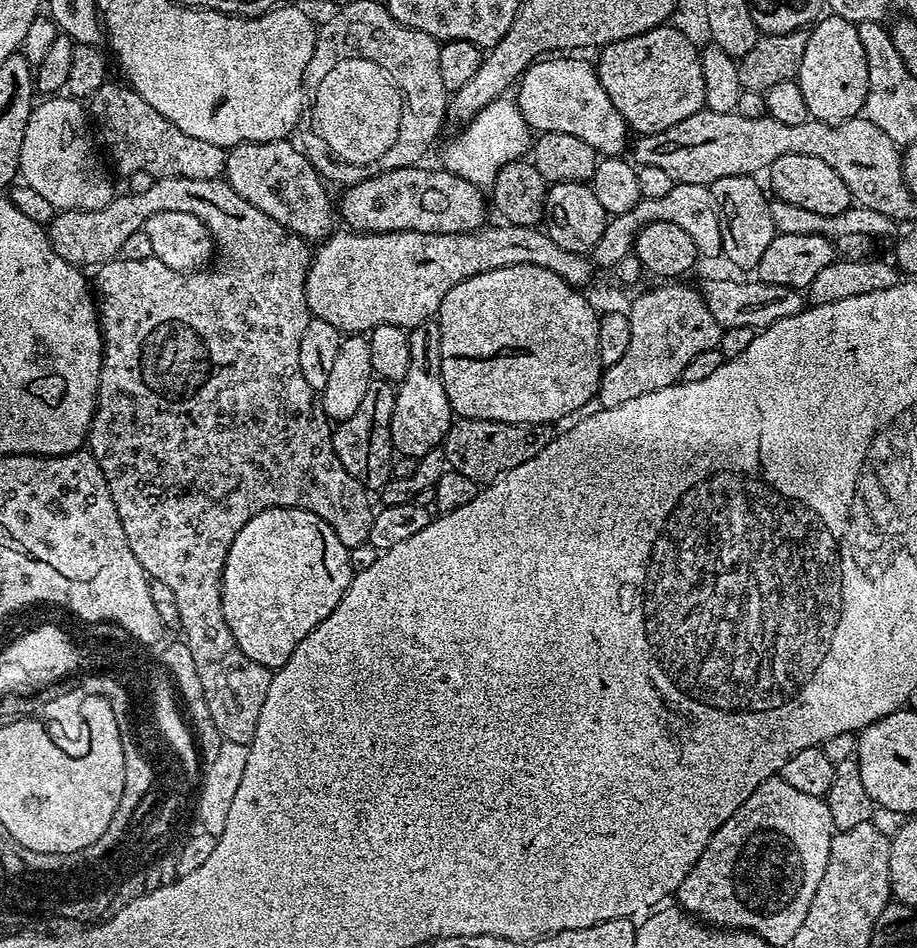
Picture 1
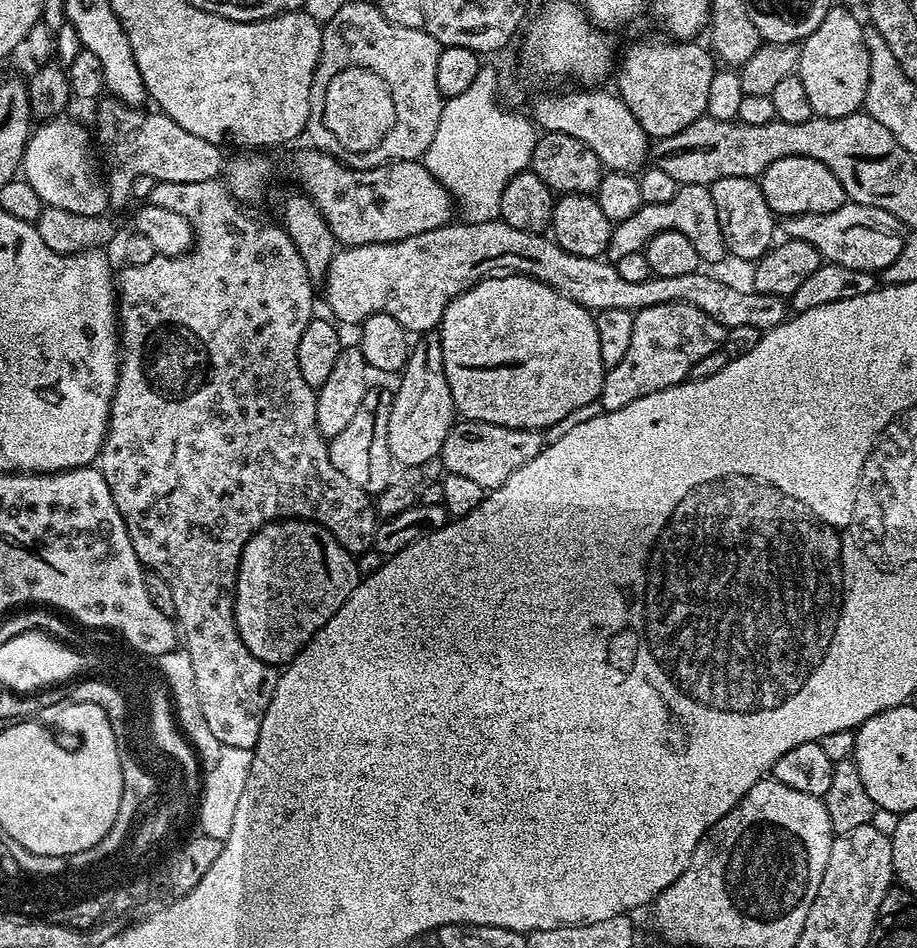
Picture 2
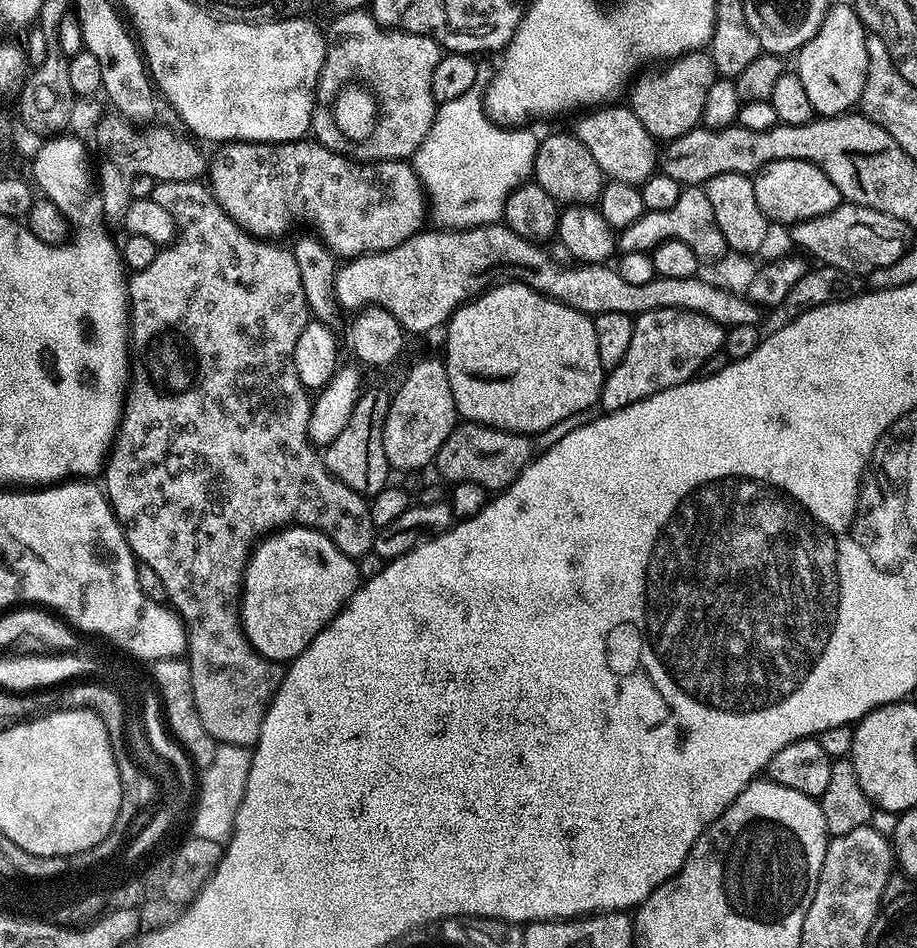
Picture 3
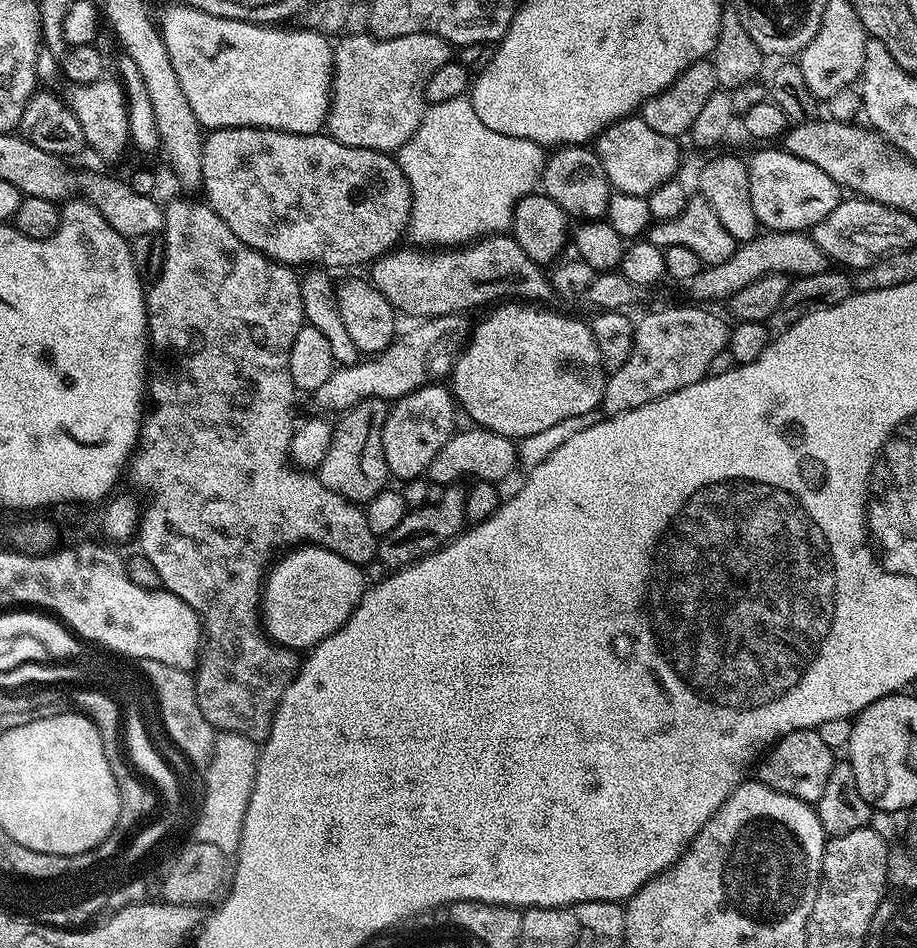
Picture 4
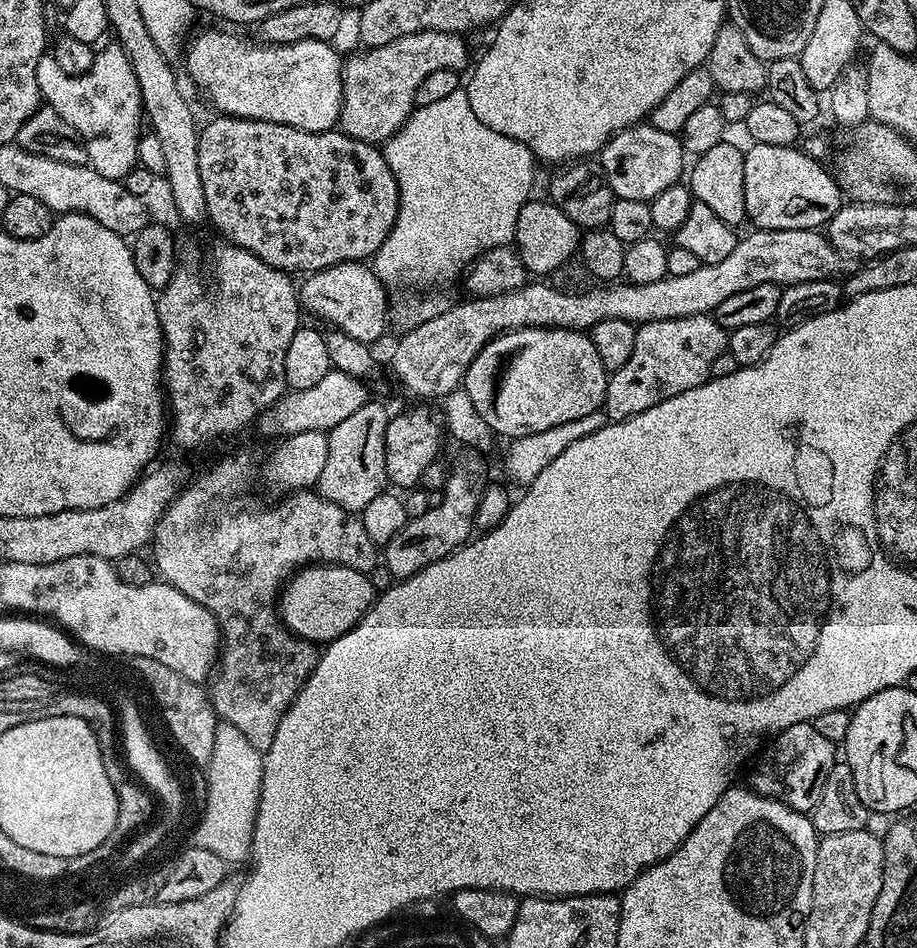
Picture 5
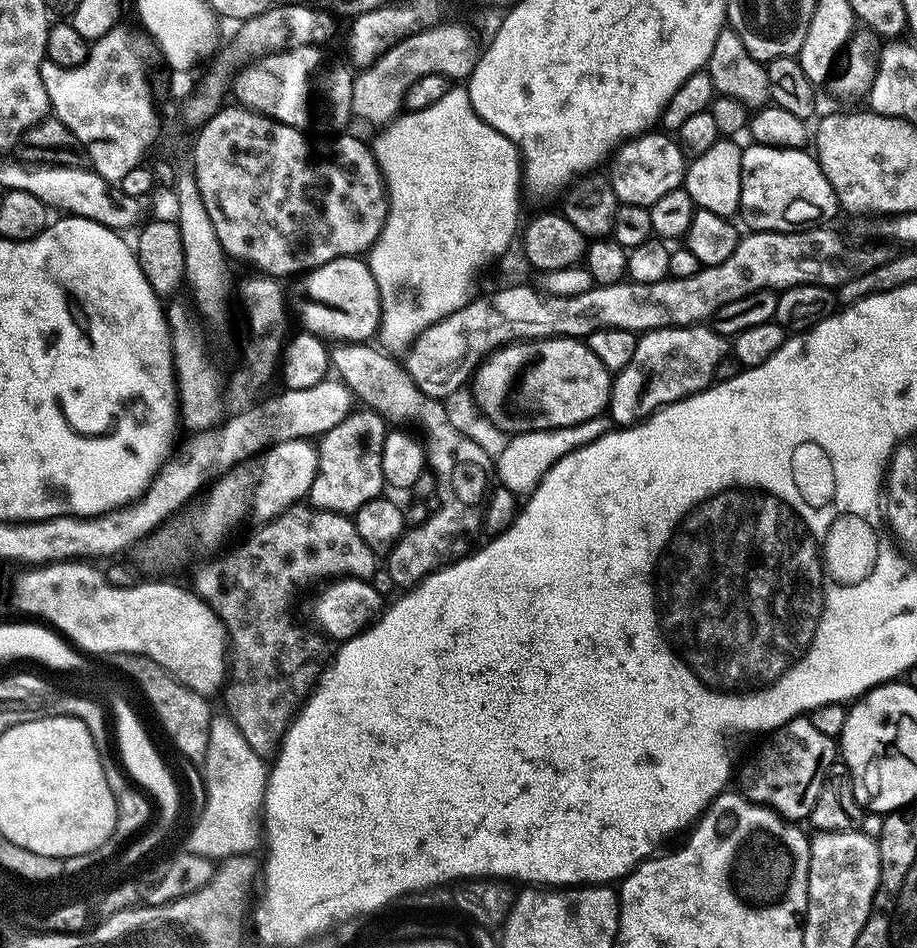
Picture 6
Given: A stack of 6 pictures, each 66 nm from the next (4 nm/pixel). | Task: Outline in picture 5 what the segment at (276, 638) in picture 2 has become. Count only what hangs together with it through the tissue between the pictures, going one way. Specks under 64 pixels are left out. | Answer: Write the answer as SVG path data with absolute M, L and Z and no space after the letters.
M313 564L292 573L278 596L278 615L301 641L331 642L349 632L372 606L378 593L365 573L341 564Z

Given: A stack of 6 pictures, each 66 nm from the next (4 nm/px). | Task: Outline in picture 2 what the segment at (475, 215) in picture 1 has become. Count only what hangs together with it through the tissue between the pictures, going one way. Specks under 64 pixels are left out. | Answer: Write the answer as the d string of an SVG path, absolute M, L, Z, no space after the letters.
M308 148L296 156L296 176L300 179L303 195L309 196L318 206L322 218L330 226L337 245L366 246L367 244L389 244L434 230L449 223L454 216L454 208L446 195L444 187L429 174L419 159L397 160L395 163L378 165L372 169L349 168L331 152L319 152Z

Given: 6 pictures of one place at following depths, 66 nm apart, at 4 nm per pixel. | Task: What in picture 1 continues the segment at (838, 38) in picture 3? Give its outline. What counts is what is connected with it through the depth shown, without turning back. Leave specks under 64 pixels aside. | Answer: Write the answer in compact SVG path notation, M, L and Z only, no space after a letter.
M835 14L826 16L808 32L798 83L806 97L811 119L821 120L823 124L841 124L857 119L864 111L868 93L866 50L862 50L862 38L858 38L858 30L852 21Z

